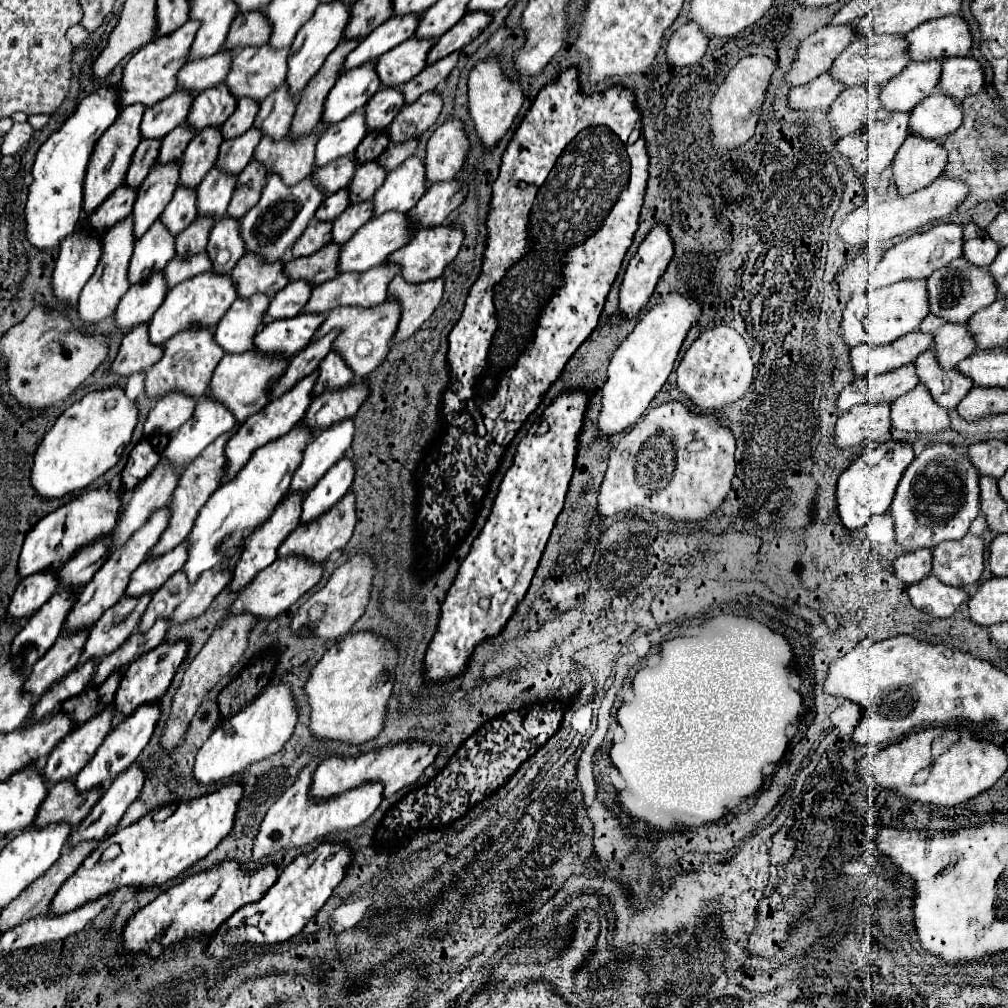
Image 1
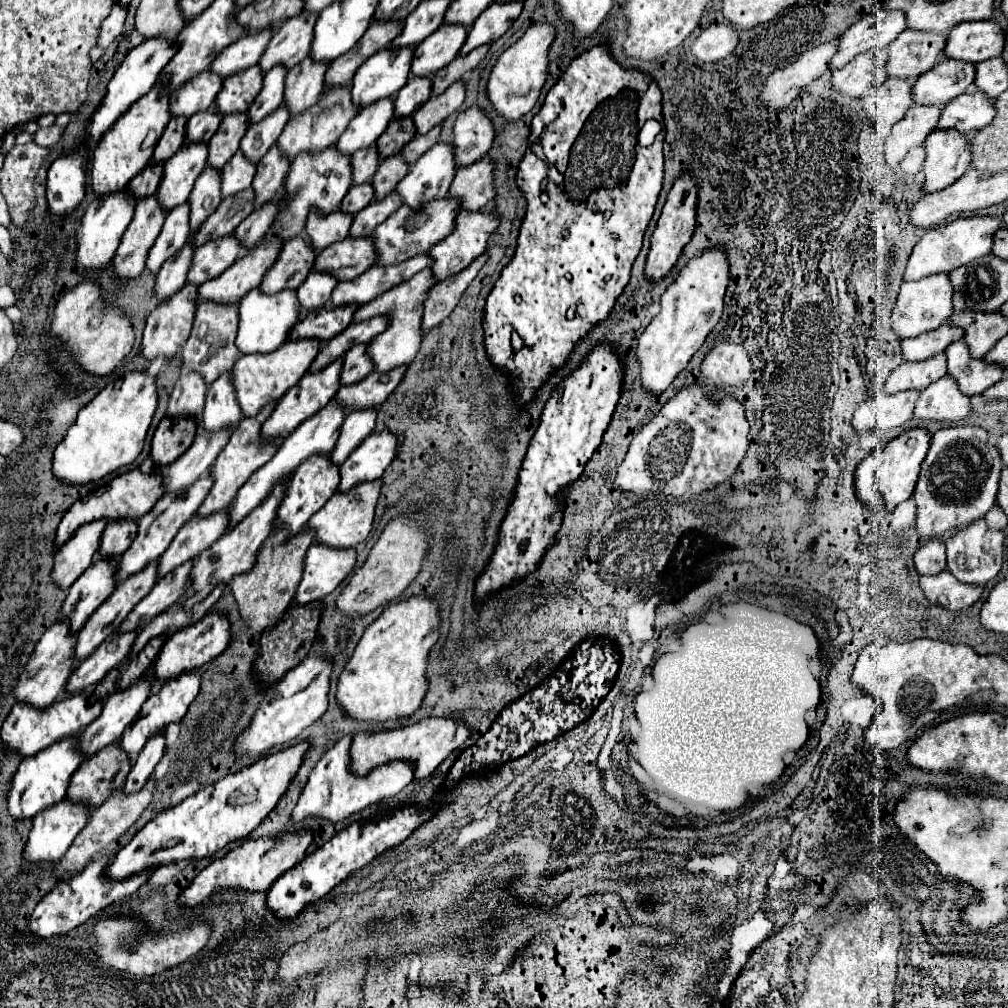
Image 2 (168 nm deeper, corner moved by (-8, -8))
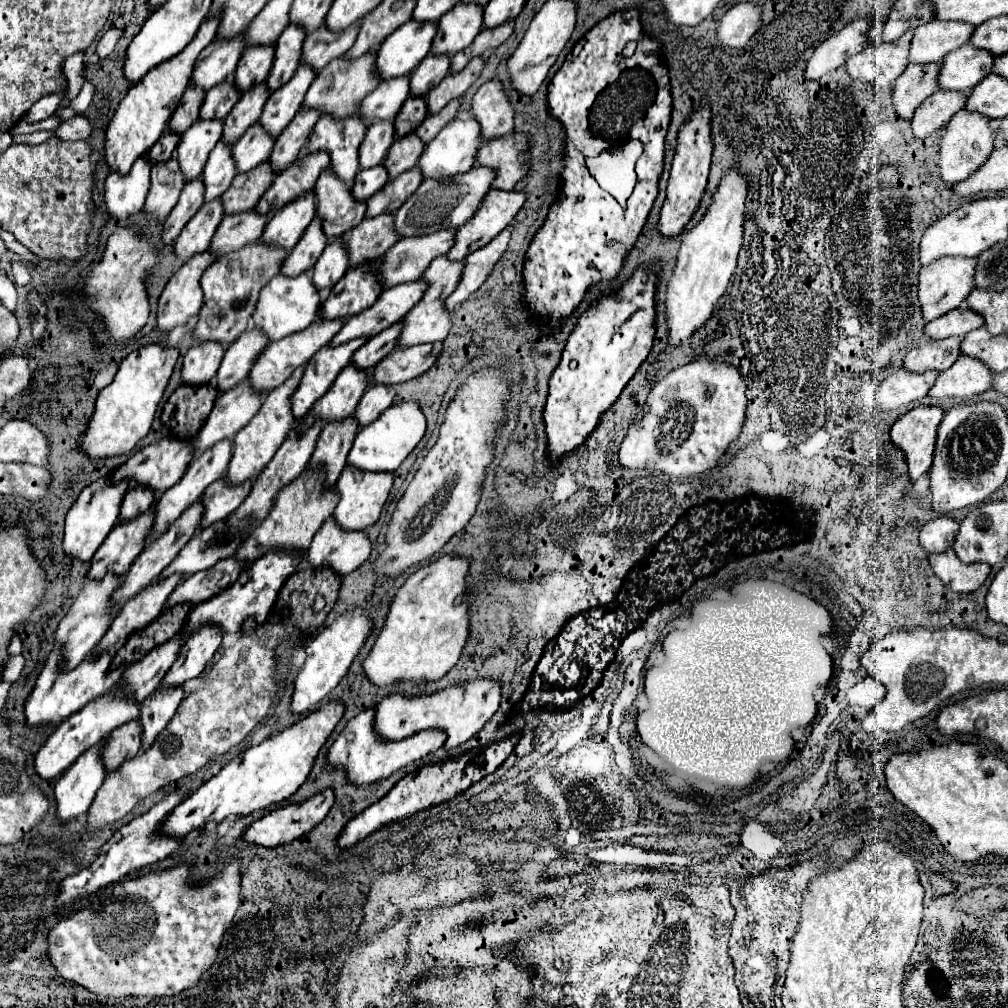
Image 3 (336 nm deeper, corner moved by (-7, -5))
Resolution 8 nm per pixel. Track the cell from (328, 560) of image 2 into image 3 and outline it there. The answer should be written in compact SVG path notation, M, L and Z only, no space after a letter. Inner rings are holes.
M330 516L308 548L308 564L312 568L328 564L340 576L346 576L368 560L370 550L372 544L364 530L344 530Z

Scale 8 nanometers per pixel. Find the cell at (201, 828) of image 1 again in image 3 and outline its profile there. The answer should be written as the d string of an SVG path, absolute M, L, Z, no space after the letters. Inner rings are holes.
M332 700L264 742L250 746L244 754L230 760L216 776L212 776L192 796L176 806L176 810L164 822L164 834L186 836L194 828L204 828L208 822L222 822L230 814L246 816L290 798L308 778L320 748L340 722L342 714L344 704L340 700Z

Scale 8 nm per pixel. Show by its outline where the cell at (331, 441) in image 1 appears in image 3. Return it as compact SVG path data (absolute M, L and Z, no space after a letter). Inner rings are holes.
M372 382L370 388L366 390L366 394L362 396L362 400L354 412L354 418L360 422L360 426L366 426L372 420L376 420L386 408L390 408L394 404L394 400L396 400L394 386Z

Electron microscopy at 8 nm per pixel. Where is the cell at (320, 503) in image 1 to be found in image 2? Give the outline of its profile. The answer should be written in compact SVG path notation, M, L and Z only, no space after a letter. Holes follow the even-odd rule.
M387 429L371 433L369 439L365 439L365 443L361 443L361 447L357 447L357 451L341 465L341 481L337 491L347 493L365 481L381 477L397 453L399 441L401 439L391 435Z

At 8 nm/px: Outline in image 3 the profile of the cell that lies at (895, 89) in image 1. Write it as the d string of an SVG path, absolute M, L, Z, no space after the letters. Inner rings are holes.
M964 44L944 58L938 82L944 90L970 92L976 84L980 84L980 80L984 80L992 72L992 58L992 52L984 48L974 48L972 44Z

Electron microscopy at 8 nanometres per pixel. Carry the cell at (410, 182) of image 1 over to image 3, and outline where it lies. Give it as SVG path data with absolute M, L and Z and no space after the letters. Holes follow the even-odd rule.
M454 118L450 124L442 128L442 132L438 132L438 136L432 142L426 144L426 150L418 162L418 168L424 172L424 178L436 178L436 180L468 172L476 164L480 146L482 146L482 134L480 134L478 120L476 118L470 118L470 120Z

